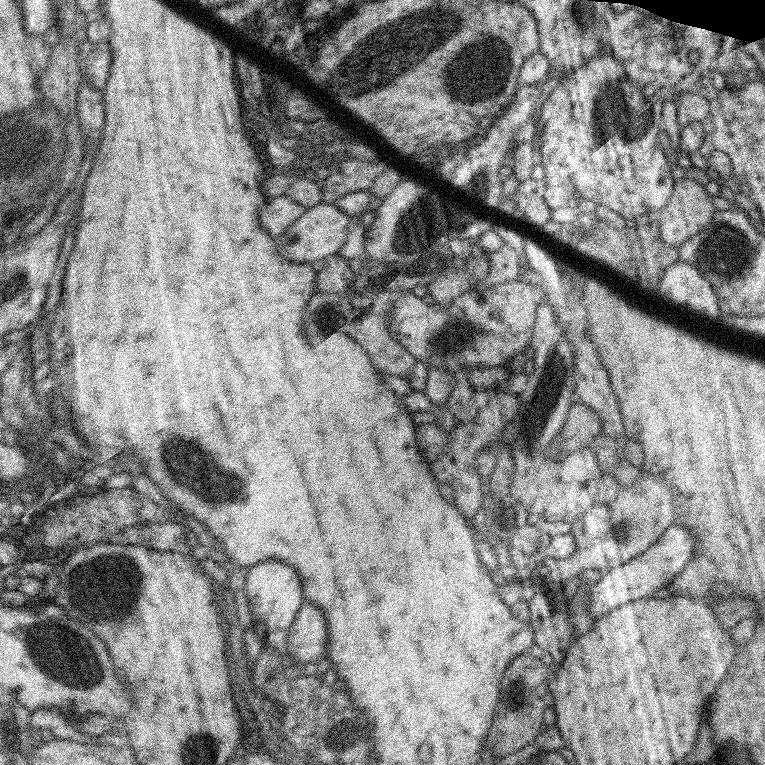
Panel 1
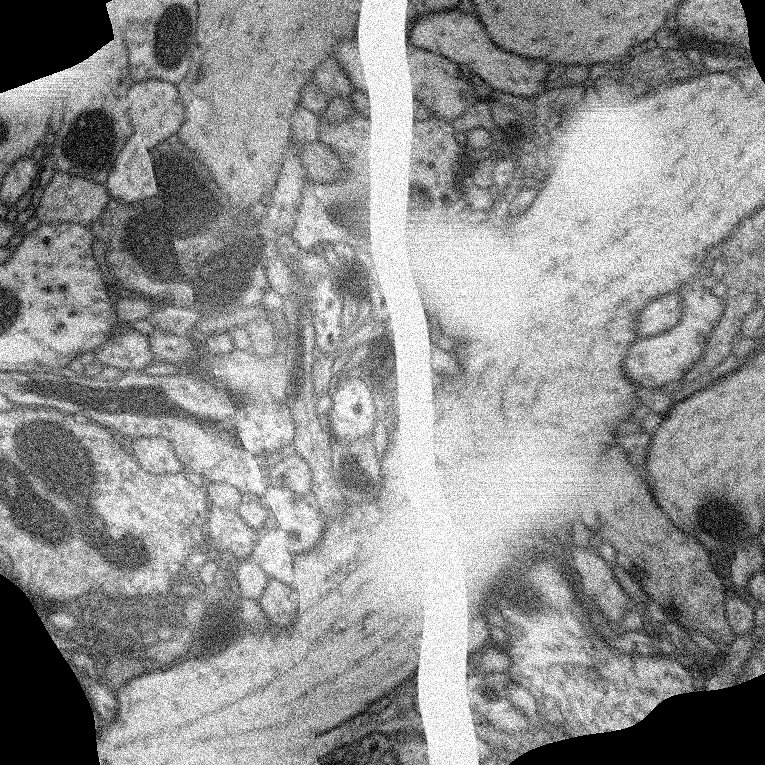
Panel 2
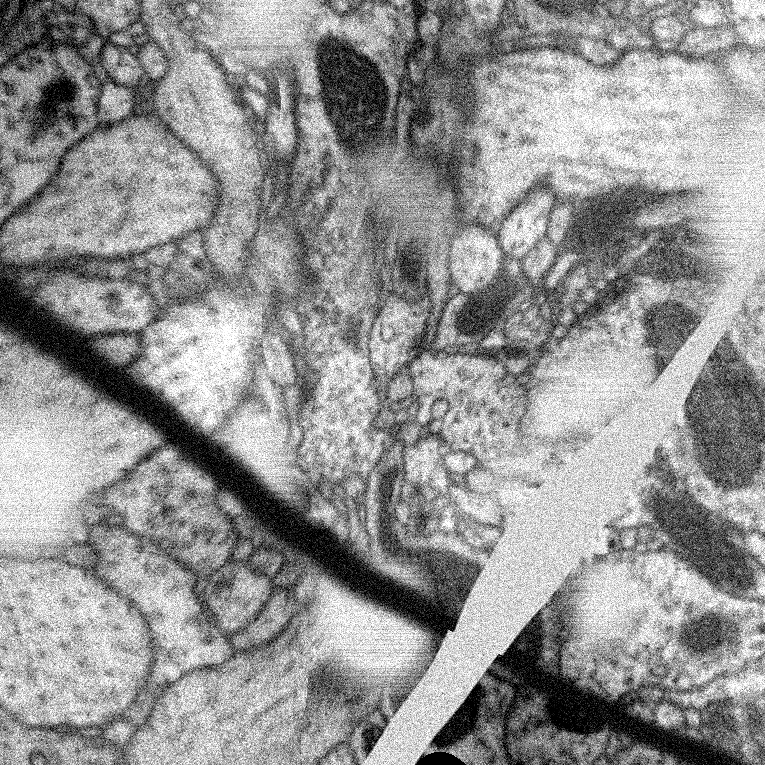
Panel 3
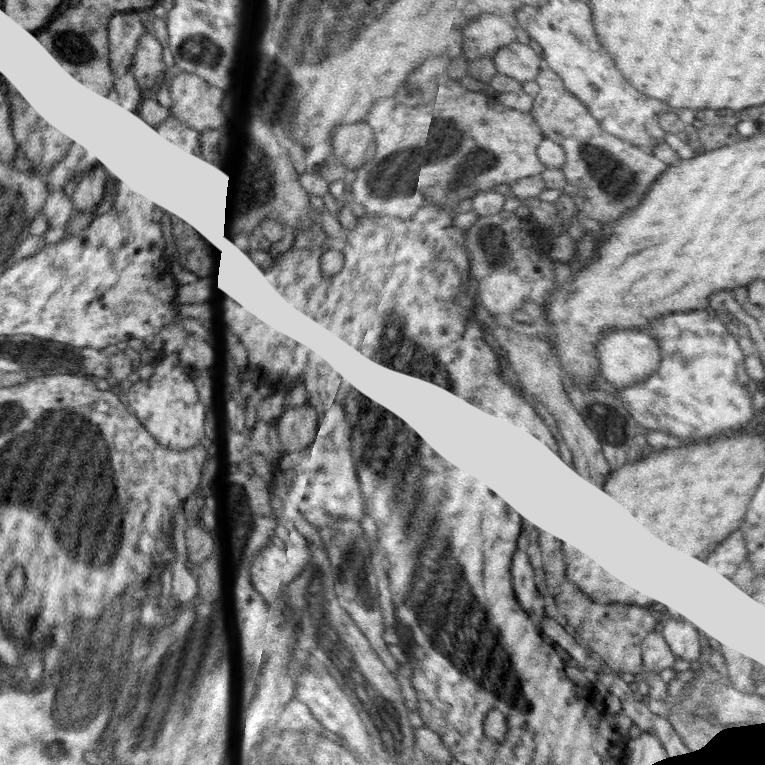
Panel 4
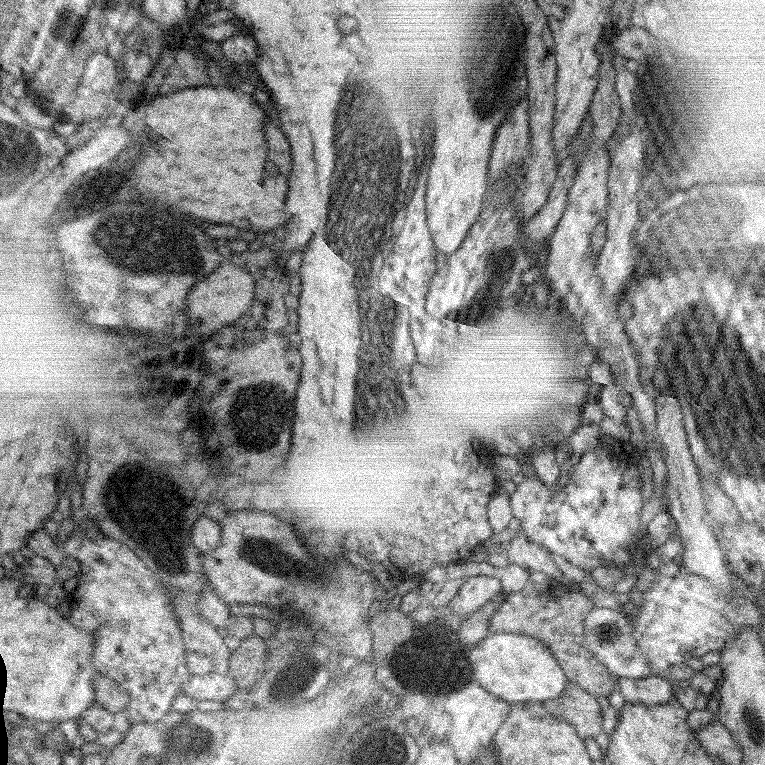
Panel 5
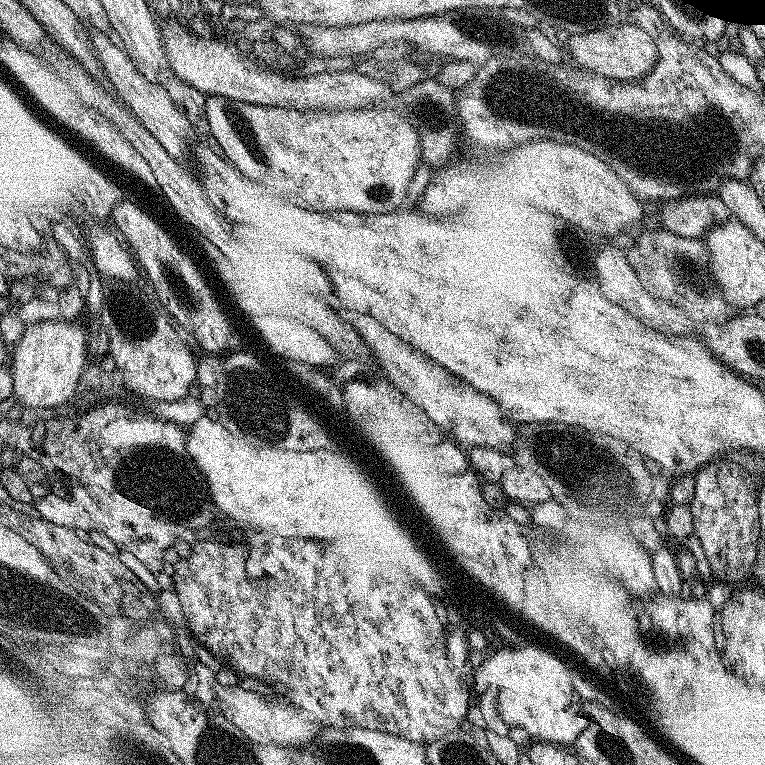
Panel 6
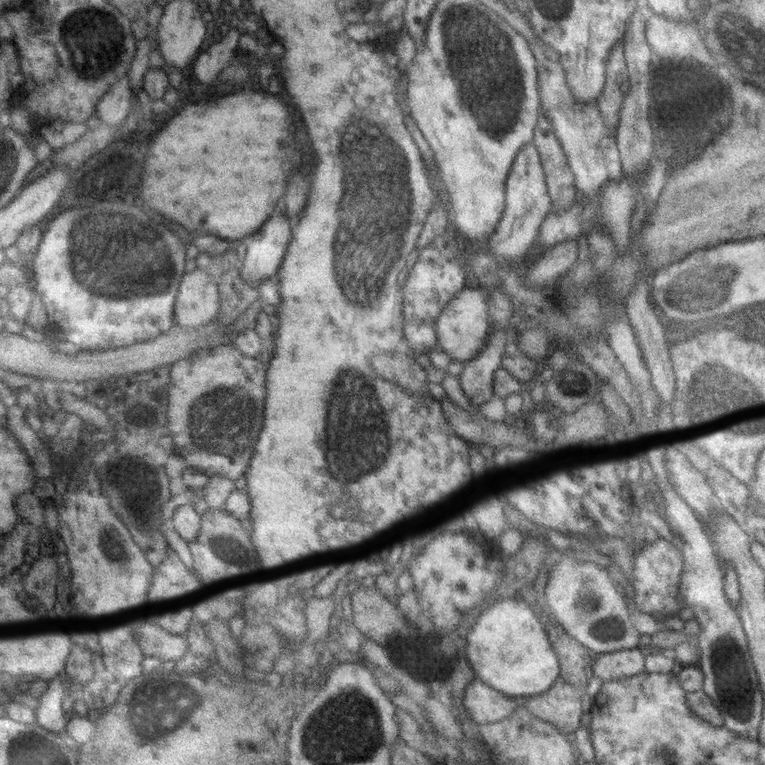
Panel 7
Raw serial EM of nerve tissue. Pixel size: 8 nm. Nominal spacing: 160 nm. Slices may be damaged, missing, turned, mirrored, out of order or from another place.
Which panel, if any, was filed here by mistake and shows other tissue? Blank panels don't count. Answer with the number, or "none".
6

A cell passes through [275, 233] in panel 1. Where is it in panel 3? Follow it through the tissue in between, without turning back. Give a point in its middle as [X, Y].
[524, 229]

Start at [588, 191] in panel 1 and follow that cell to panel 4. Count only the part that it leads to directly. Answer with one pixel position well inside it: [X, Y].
[105, 289]

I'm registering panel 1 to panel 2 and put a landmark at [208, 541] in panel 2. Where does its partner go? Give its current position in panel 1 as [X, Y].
[343, 161]

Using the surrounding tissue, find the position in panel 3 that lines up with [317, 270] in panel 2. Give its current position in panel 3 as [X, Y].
[368, 483]

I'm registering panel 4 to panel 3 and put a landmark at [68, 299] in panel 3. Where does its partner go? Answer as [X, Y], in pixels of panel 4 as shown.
[695, 399]

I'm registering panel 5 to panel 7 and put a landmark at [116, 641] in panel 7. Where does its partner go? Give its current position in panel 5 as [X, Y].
[134, 683]

